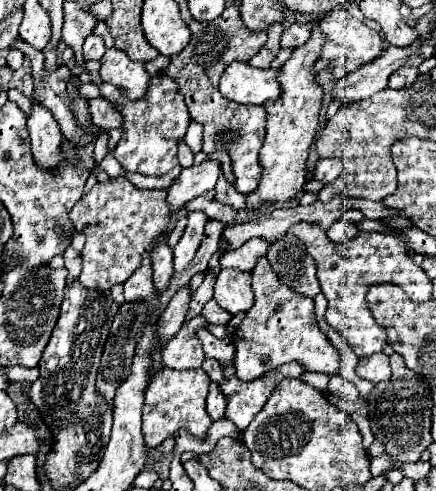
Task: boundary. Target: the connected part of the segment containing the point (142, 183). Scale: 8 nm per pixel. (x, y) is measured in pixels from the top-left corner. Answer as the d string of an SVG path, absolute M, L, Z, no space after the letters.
M177 165L169 170L168 173L159 177L145 176L145 174L141 176L141 174L133 174L133 172L125 172L125 176L127 176L137 188L163 188L163 190L167 190L169 182L173 182L173 178L175 178L182 169L180 165Z

